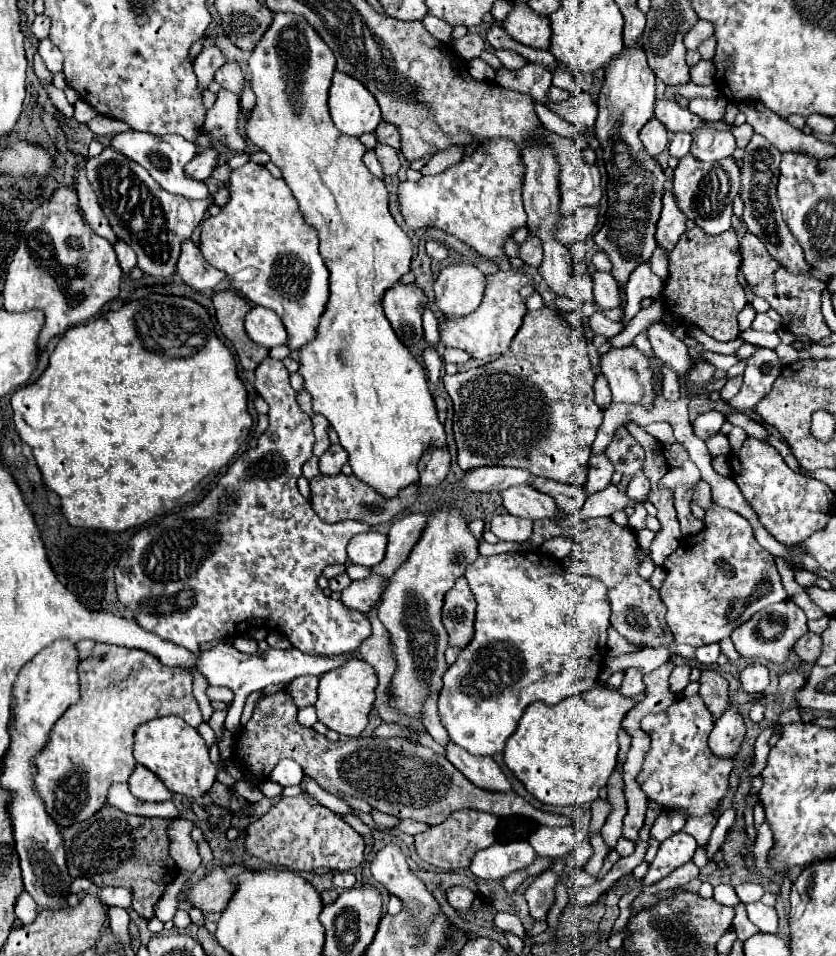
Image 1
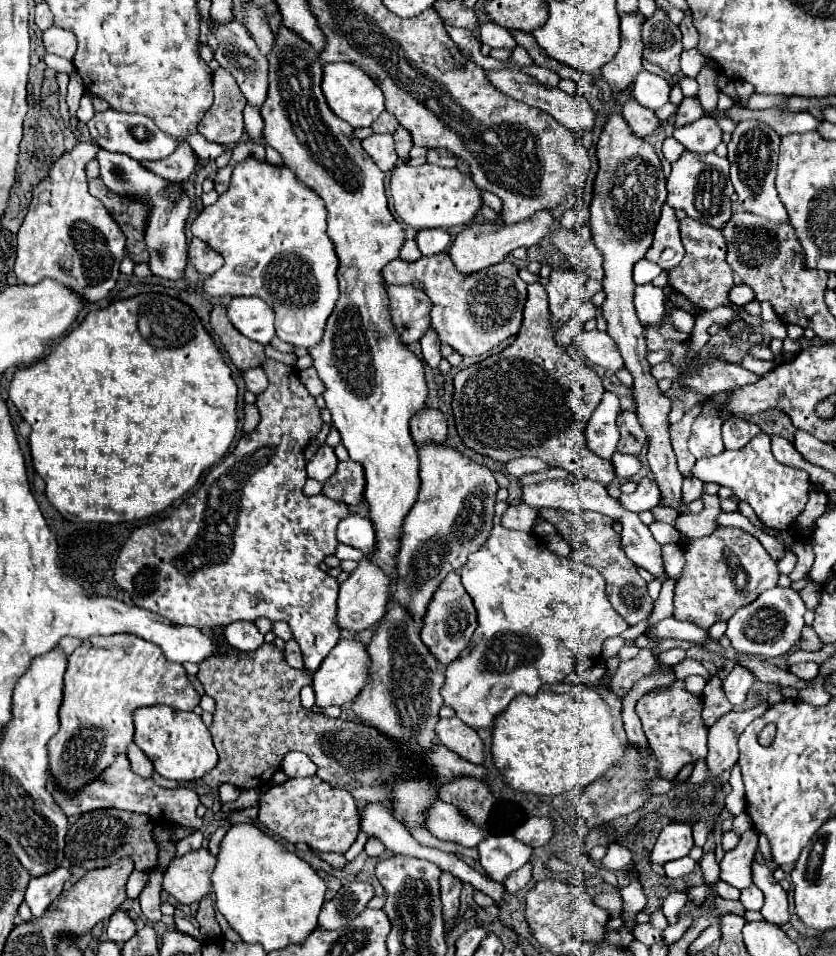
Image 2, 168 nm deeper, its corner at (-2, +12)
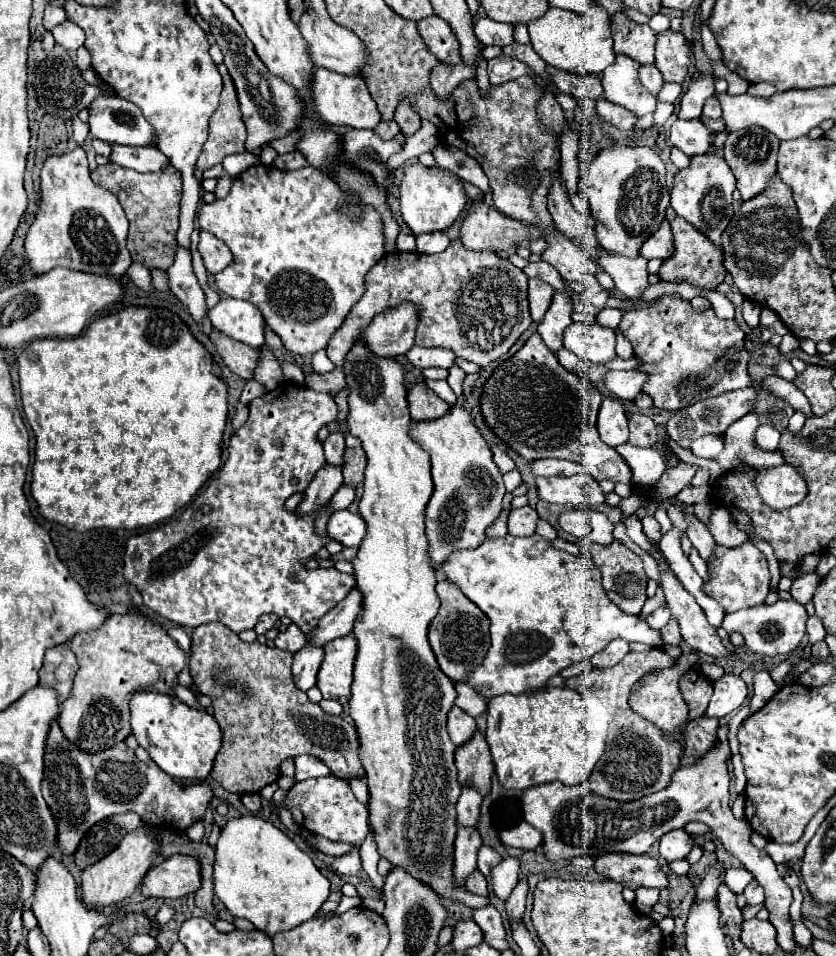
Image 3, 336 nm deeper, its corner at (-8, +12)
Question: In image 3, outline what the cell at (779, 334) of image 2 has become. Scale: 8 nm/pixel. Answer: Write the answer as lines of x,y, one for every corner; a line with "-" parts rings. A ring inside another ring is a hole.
786,333
784,337
782,337
782,343
780,343
780,353
790,353
790,351
794,351
794,349
798,349
800,347
800,339
796,337
796,335
792,335
792,333

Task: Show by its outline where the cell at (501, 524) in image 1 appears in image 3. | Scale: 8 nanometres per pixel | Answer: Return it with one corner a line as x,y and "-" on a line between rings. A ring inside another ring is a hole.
530,505
520,507
520,509
512,509
512,513
508,517
508,533
516,535
516,537
534,535
536,521
538,521
538,513

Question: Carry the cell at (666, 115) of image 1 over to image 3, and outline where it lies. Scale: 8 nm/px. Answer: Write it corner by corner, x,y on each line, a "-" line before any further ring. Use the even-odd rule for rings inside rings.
642,65
640,67
640,83
656,97
662,87
664,87
664,79
662,79
662,73
654,67
654,65

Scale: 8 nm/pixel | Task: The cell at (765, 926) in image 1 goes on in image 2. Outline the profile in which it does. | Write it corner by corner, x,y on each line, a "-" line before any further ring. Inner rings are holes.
750,885
750,887
742,889
740,901
742,901
742,905
748,911
760,911
762,909
762,903
764,903
764,895
762,895
762,891
756,885

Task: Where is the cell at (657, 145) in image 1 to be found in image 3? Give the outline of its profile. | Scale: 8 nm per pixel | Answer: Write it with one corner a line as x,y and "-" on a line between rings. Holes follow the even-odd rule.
600,99
596,103
596,113
602,121
610,121
618,129
634,129
638,123
638,117
632,111
628,111
626,107
620,107
616,103
608,103
606,99

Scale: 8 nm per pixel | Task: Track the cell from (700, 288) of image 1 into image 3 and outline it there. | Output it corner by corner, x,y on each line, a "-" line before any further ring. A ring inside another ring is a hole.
676,217
672,223
672,235
674,235
674,255
666,259
660,267
660,279
662,281
686,281
702,291
714,291
726,277
724,269
724,251
712,243
704,233
694,229
686,219

